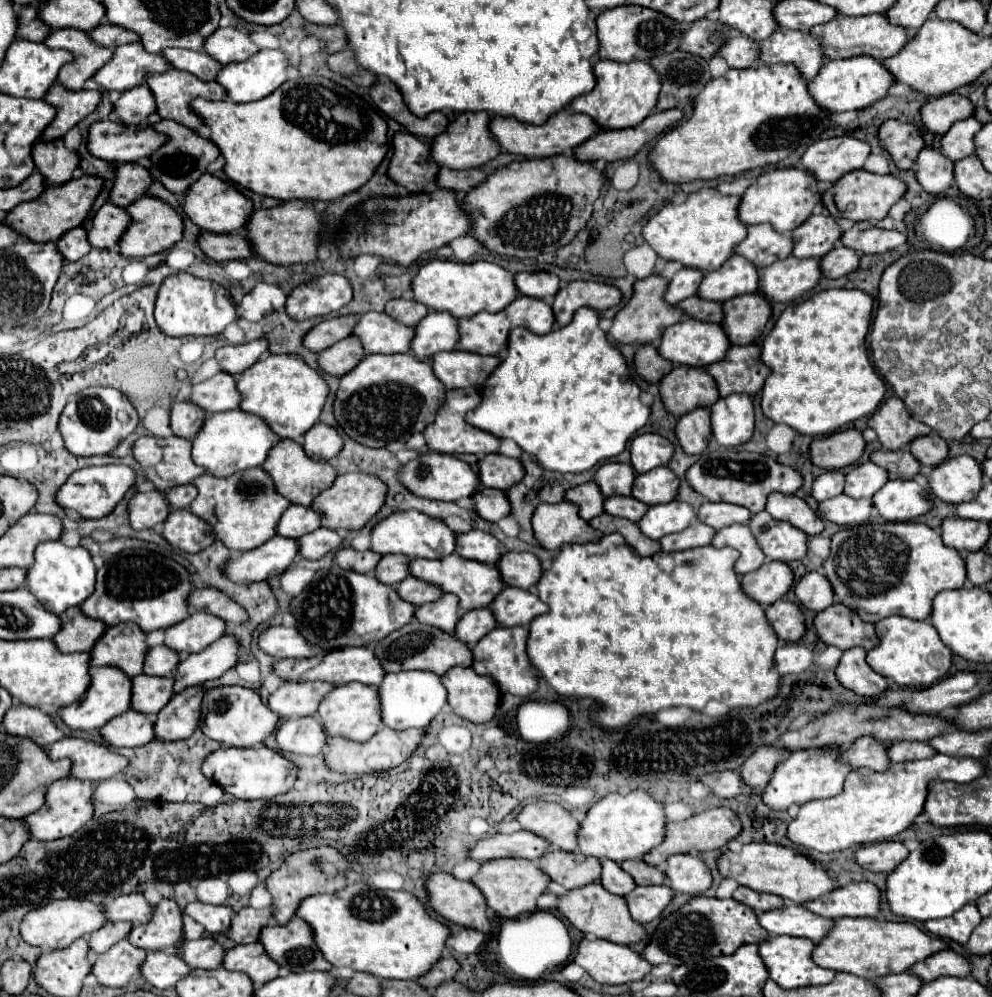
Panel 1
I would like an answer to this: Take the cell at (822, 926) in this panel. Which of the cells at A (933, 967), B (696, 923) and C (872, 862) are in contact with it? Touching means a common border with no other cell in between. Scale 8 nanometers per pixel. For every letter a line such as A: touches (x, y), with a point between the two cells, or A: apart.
A: apart
B: touches (761, 925)
C: apart

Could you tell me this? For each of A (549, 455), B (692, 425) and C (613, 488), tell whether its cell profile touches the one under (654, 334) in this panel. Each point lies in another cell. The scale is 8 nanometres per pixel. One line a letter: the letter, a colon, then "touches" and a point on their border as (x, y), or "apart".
A: touches (611, 339)
B: apart
C: apart

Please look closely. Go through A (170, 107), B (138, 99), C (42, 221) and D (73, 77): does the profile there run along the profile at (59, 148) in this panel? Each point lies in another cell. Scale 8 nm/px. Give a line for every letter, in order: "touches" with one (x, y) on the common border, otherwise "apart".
A: apart
B: apart
C: touches (60, 183)
D: apart

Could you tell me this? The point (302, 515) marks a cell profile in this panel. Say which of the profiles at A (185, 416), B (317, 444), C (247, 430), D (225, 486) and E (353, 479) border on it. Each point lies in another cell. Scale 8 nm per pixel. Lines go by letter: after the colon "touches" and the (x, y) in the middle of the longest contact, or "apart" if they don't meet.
A: apart
B: apart
C: apart
D: touches (278, 519)
E: touches (317, 514)

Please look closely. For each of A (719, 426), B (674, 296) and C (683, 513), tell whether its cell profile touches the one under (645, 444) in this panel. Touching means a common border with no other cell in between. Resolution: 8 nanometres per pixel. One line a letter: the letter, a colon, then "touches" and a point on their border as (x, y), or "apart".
A: apart
B: apart
C: apart

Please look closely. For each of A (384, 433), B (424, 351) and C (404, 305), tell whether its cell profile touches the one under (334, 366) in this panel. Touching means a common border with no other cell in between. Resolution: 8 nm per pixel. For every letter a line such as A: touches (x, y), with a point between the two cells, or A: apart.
A: touches (352, 368)
B: apart
C: apart

